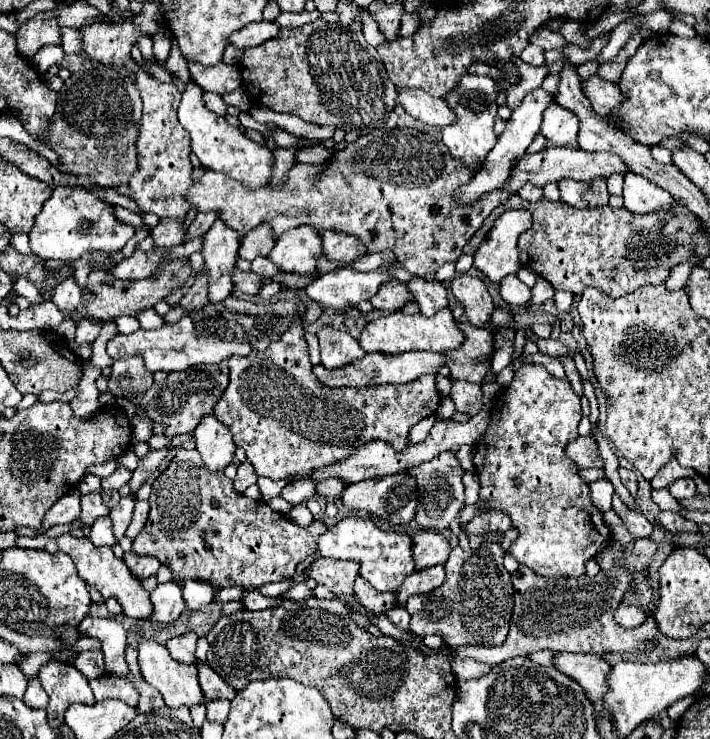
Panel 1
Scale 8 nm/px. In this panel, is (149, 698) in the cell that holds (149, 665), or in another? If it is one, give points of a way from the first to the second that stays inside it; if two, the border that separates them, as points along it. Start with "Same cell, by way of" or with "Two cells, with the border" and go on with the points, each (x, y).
Two cells, with the border (137, 649), (137, 661), (141, 677), (150, 686), (153, 686), (158, 692), (162, 693), (166, 707)

